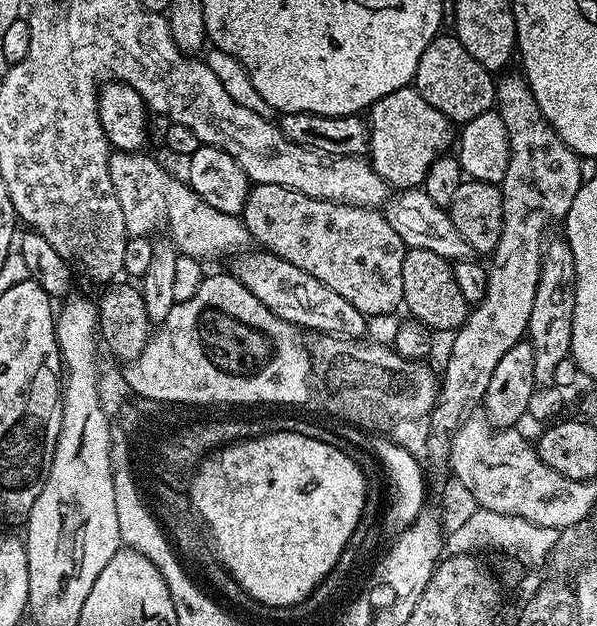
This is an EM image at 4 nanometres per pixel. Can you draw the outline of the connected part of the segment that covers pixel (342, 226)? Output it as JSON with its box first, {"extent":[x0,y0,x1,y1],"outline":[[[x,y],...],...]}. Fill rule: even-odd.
{"extent":[240,184,407,314],"outline":[[[257,184],[251,189],[246,207],[240,218],[246,225],[251,239],[263,251],[270,251],[290,264],[304,269],[321,284],[340,293],[362,314],[390,314],[397,306],[403,305],[404,296],[404,256],[407,247],[388,224],[381,209],[368,206],[345,206],[342,202],[325,202],[319,198],[304,196],[292,188],[280,184]]]}

